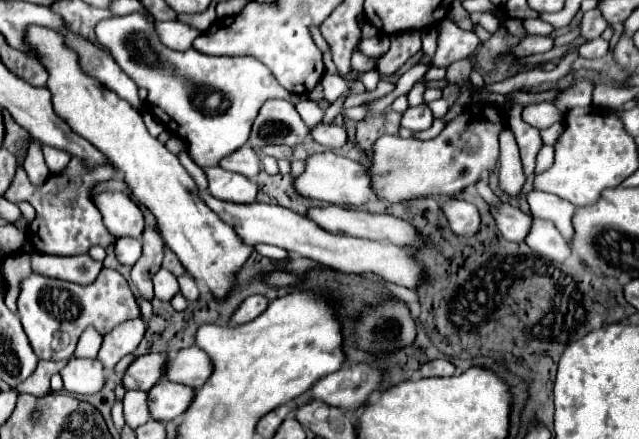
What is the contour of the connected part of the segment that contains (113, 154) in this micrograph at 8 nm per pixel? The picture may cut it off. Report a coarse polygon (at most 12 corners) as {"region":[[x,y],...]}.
{"region":[[55,31],[27,43],[55,111],[103,151],[187,273],[225,297],[253,249],[141,113]]}

